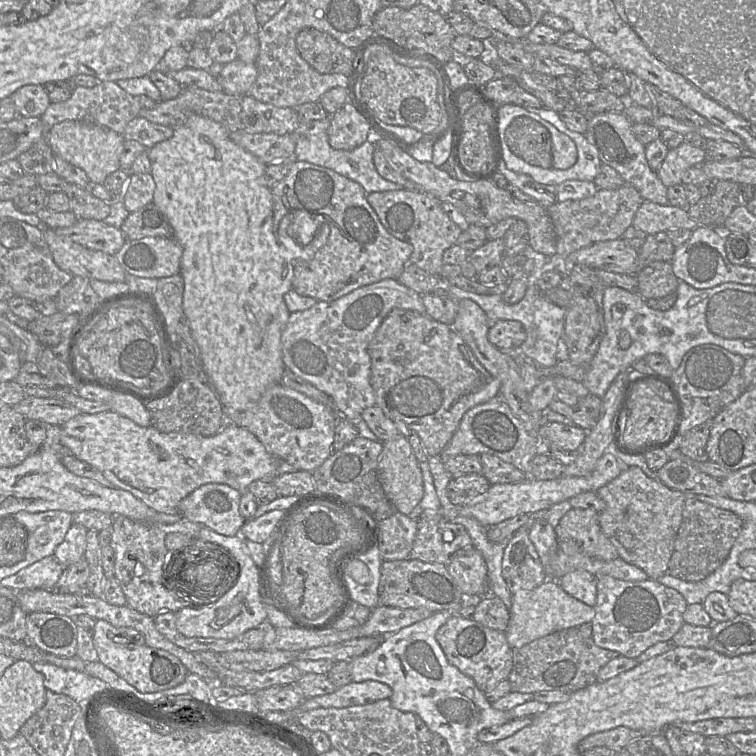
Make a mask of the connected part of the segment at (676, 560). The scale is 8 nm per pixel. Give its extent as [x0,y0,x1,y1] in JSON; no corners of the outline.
[667,496,742,582]

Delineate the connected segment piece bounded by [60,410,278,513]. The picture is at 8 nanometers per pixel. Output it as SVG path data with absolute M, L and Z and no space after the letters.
M112 410L81 413L61 425L60 443L77 459L98 469L114 488L130 492L148 507L162 513L179 513L179 503L198 487L208 483L227 484L243 492L254 480L269 480L277 474L277 461L248 429L227 423L213 436L188 433L162 433L153 426L141 427Z

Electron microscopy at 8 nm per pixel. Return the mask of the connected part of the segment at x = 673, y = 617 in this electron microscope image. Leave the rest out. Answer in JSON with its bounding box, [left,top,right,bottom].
[591,575,687,659]

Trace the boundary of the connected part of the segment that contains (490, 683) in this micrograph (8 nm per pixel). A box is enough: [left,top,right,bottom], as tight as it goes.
[435,614,512,693]

